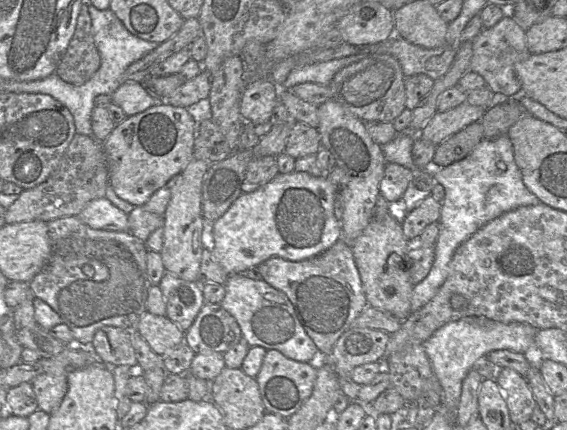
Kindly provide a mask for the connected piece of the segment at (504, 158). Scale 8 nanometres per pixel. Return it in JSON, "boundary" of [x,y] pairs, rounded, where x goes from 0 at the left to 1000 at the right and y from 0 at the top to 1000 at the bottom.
{"boundary":[[[898,316],[852,323],[820,367],[785,388],[751,388],[767,423],[785,440],[774,509],[774,544],[765,570],[767,600],[755,640],[730,665],[725,726],[753,707],[785,656],[794,609],[806,577],[847,530],[885,498],[921,479],[956,472],[924,428],[921,402],[908,379],[907,347]]]}

